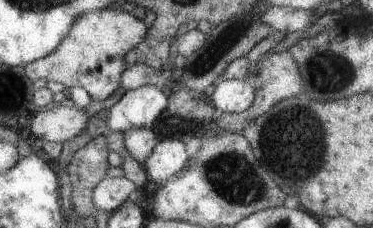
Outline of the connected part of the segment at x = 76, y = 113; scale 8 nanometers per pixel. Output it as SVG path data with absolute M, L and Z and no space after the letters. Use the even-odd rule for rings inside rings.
M53 104L46 109L40 109L30 119L30 133L42 141L67 142L72 137L82 133L88 123L88 115L78 106Z

